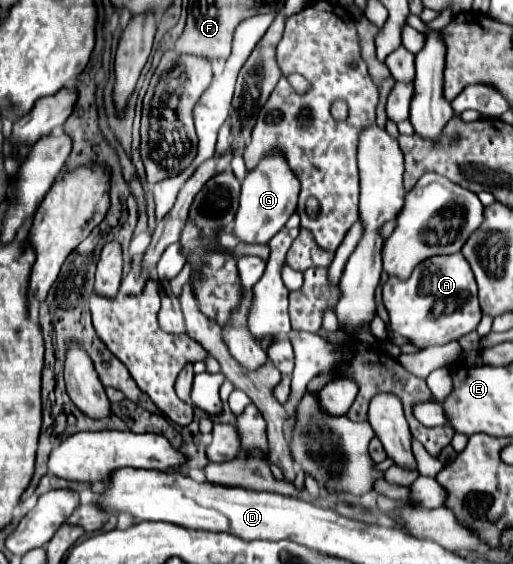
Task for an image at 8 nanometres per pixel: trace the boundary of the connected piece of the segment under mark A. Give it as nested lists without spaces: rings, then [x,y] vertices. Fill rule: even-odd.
[[[462,252],[432,256],[420,262],[406,280],[390,276],[382,286],[382,302],[388,310],[392,330],[410,338],[418,348],[458,340],[460,336],[472,332],[482,318],[474,274],[466,258],[462,258]]]

